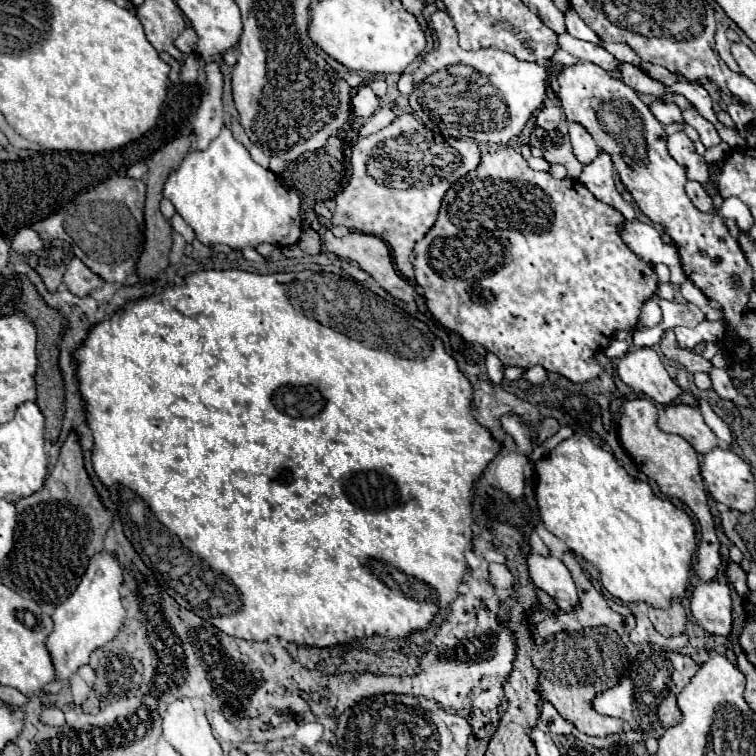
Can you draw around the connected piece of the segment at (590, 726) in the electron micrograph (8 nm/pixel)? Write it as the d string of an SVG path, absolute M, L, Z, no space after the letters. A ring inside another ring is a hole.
M586 628L580 632L558 632L552 634L542 646L538 646L534 650L532 662L538 666L540 670L540 690L542 690L542 700L544 702L552 702L556 706L556 710L570 720L580 732L588 734L588 736L610 736L610 734L620 734L626 730L626 722L622 722L620 718L610 718L610 716L602 716L592 708L594 698L602 692L608 690L610 686L616 686L620 682L620 676L624 674L624 668L628 664L628 652L624 642L620 640L620 636L610 630L610 628Z

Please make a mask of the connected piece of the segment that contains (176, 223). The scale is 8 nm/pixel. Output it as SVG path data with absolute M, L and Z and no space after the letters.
M174 214L174 216L170 218L170 224L172 224L174 232L178 232L180 236L184 236L186 242L192 242L192 240L194 240L194 232L192 232L192 228L190 228L178 214Z

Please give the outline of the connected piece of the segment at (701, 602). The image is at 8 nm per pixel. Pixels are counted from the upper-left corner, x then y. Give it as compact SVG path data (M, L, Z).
M700 582L690 596L690 608L696 622L710 634L728 636L732 632L732 590L728 584Z

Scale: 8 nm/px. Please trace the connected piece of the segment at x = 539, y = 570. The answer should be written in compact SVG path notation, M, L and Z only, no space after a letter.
M528 554L528 570L536 588L552 596L552 600L558 604L560 610L570 612L572 608L578 606L576 584L560 558L554 556L544 558L540 554Z

